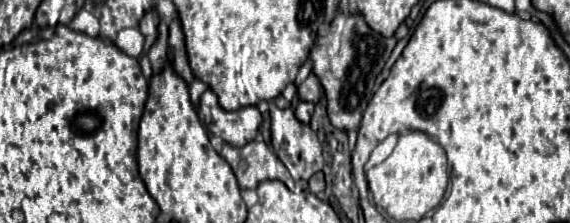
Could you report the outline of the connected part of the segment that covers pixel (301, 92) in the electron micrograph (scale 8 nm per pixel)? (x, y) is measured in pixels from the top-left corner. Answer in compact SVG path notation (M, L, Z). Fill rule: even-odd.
M309 74L309 78L297 86L297 96L301 102L319 104L319 100L323 98L323 86L319 84L319 78L315 74Z

